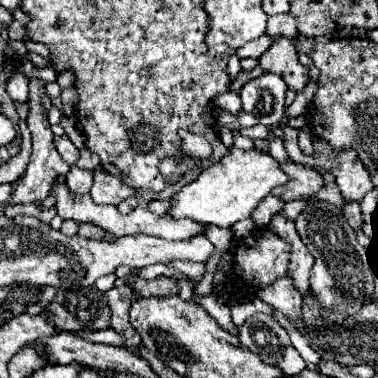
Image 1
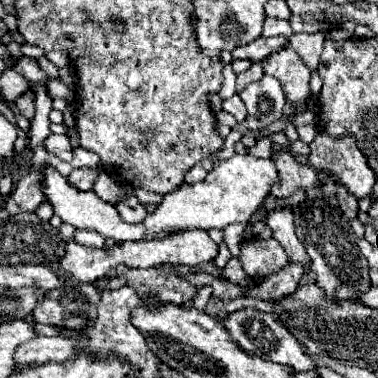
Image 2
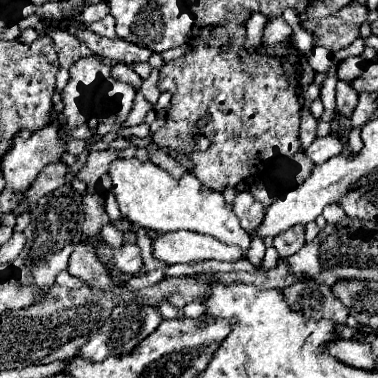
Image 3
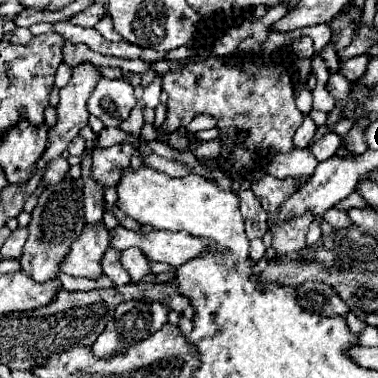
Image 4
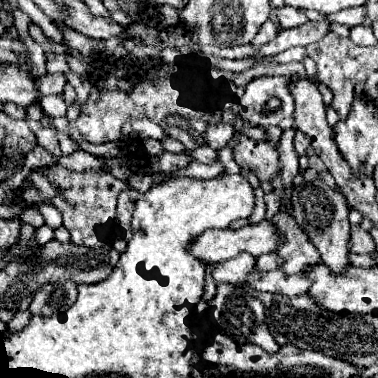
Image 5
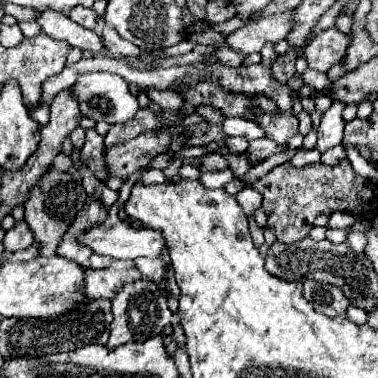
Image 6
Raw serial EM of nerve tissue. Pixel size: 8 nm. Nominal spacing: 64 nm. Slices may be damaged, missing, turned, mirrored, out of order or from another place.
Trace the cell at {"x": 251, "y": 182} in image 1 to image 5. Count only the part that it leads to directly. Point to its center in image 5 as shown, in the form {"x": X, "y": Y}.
{"x": 119, "y": 354}

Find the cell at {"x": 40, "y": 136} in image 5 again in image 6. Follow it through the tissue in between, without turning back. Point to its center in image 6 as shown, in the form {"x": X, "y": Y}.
{"x": 329, "y": 134}

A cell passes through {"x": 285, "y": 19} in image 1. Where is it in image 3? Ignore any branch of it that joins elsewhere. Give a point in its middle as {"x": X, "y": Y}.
{"x": 105, "y": 28}

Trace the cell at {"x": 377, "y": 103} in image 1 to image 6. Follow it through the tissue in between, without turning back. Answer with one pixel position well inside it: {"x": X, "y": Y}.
{"x": 30, "y": 63}

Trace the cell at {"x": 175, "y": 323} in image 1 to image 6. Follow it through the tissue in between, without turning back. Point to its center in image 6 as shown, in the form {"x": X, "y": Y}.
{"x": 94, "y": 377}

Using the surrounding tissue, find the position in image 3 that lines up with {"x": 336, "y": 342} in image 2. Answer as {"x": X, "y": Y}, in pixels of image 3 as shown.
{"x": 41, "y": 342}

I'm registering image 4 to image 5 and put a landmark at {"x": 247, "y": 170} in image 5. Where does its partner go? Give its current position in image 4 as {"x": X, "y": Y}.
{"x": 130, "y": 170}

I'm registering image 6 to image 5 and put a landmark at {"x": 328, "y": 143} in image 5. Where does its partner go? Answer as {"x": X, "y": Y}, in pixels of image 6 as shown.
{"x": 49, "y": 143}

